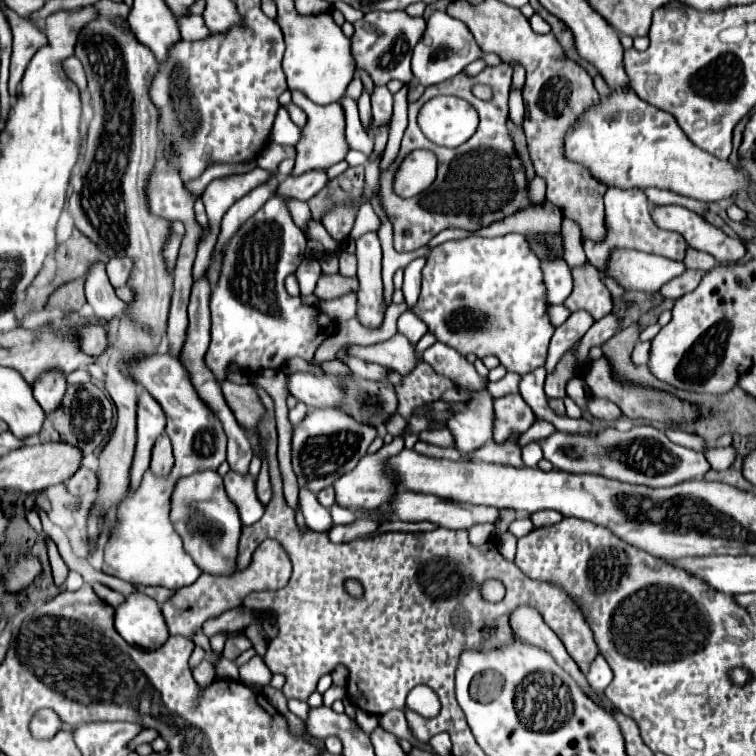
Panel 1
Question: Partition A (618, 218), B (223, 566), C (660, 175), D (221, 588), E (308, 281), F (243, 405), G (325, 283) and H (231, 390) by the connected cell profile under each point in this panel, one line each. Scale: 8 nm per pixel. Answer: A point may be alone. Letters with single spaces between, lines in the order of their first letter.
A
B
C
D
E
F H
G

